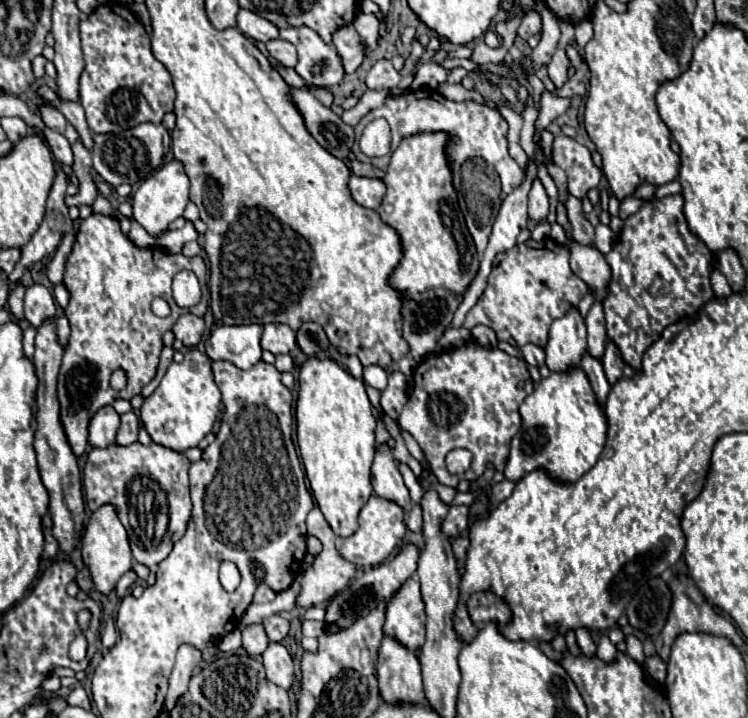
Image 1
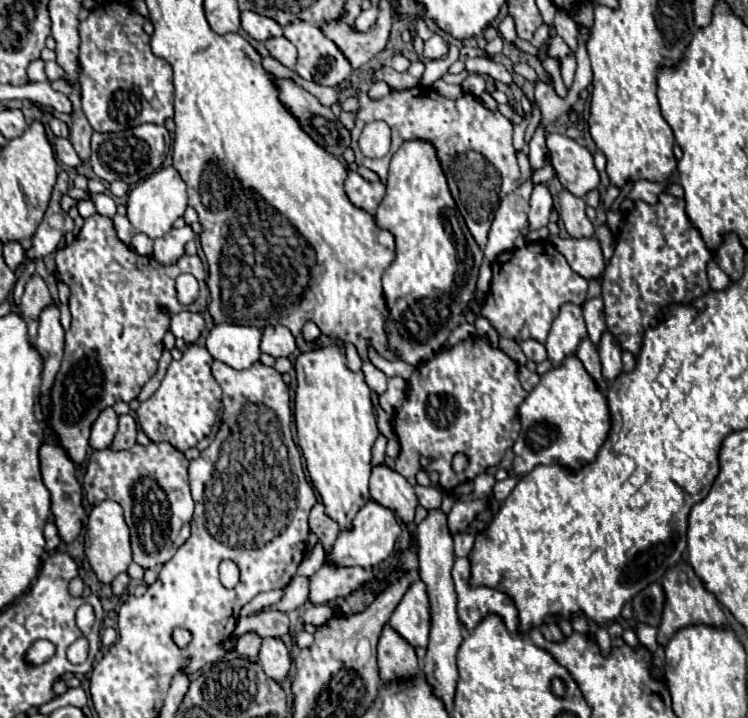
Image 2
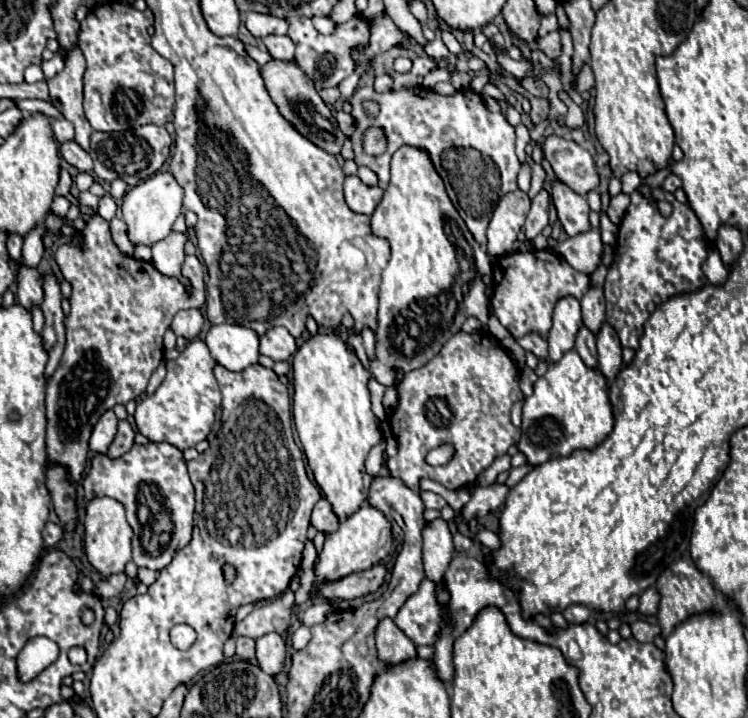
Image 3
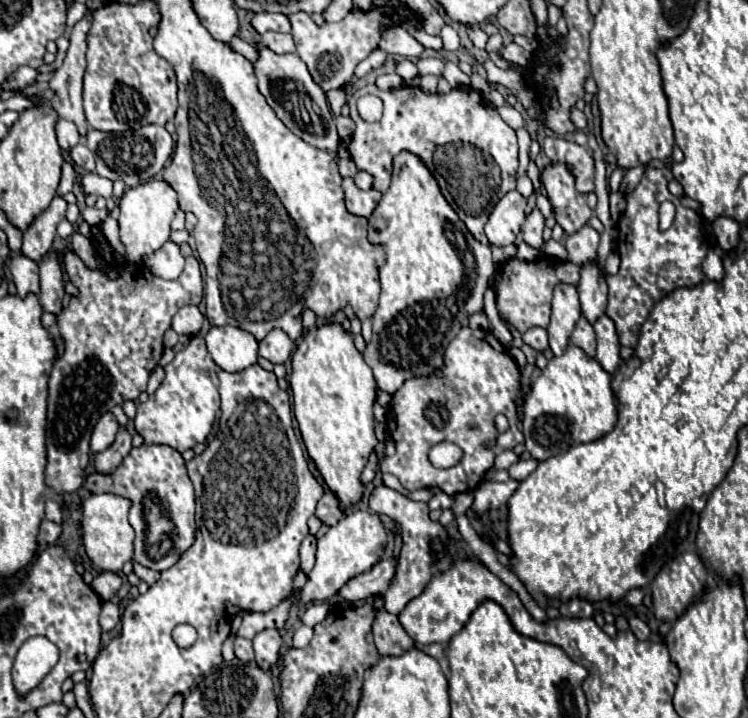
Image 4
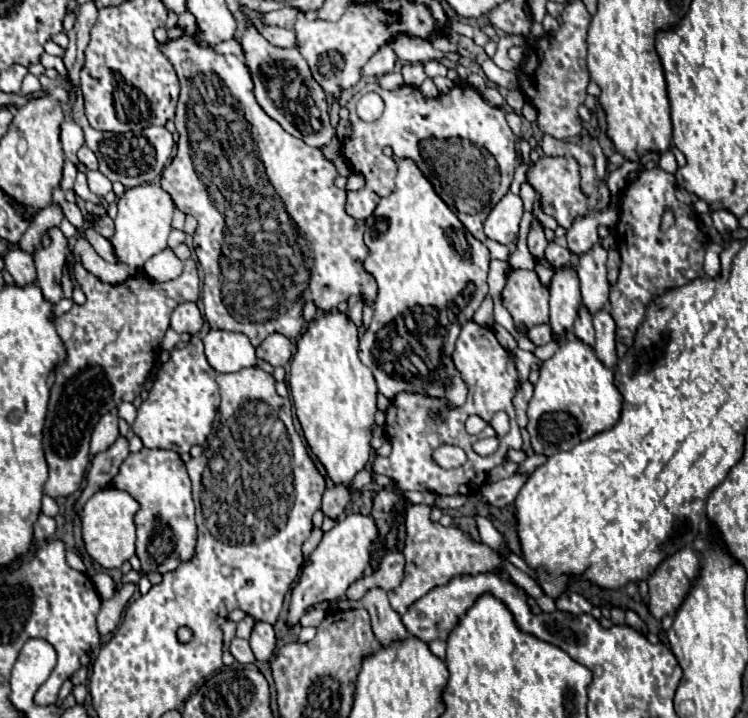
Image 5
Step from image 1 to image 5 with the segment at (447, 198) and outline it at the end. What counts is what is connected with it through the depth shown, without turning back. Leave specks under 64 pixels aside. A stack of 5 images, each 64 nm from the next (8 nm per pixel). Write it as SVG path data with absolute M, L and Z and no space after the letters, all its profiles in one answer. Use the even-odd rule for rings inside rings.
M396 158L398 164L398 174L396 174L396 188L392 190L390 196L384 196L376 210L374 210L374 218L366 220L366 234L364 234L364 242L370 248L370 256L364 262L366 270L376 278L378 282L378 298L376 298L376 306L374 306L374 316L372 316L372 324L368 328L368 332L364 334L364 338L360 340L360 360L372 368L372 374L376 378L378 390L392 400L392 396L396 396L396 392L402 390L410 390L410 392L424 392L426 396L436 396L436 398L448 398L452 406L462 406L466 400L466 384L460 382L460 374L456 372L450 356L452 356L452 348L456 342L456 336L460 334L460 328L464 322L468 322L472 318L472 312L478 308L478 304L484 300L484 296L488 294L488 264L490 264L490 252L486 248L486 244L482 244L480 240L476 240L474 236L468 236L468 230L464 228L464 224L460 224L458 216L444 204L444 200L436 194L434 186L430 184L430 180L422 174L422 170L410 160L410 158Z

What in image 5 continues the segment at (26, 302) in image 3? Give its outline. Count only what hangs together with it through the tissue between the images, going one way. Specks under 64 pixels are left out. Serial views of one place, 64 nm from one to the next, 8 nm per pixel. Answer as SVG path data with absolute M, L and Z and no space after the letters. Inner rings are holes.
M12 248L4 254L4 264L18 286L36 284L36 268L30 254L22 252L20 248Z

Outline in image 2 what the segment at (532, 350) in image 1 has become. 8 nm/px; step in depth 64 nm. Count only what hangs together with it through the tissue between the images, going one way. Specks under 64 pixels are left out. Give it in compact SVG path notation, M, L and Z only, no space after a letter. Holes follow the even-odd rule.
M524 340L520 344L520 348L526 354L526 358L532 360L532 362L536 362L536 364L542 362L542 360L546 360L546 348L544 348L544 344L540 344L536 340Z

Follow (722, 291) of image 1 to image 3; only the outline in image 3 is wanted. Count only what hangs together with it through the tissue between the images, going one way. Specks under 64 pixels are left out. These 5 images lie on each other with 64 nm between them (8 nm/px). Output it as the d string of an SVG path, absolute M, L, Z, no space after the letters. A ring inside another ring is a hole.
M712 250L708 254L708 260L704 262L704 274L706 274L708 282L714 284L714 286L722 286L724 280L728 278L728 270L726 270L726 266L720 260L718 250Z

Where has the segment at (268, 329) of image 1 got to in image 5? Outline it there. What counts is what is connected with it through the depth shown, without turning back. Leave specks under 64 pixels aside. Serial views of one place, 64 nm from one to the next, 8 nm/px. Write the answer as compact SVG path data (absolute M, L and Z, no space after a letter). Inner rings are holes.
M274 332L256 348L256 354L258 358L270 362L272 366L286 366L292 356L290 348L292 348L292 342L286 336Z

